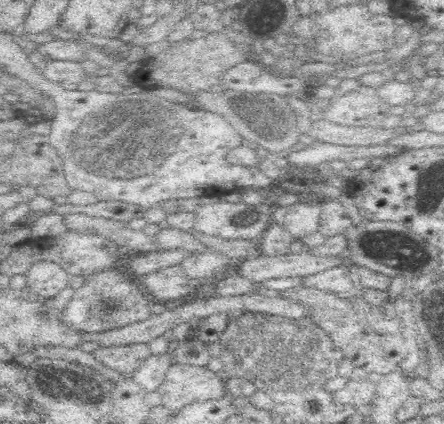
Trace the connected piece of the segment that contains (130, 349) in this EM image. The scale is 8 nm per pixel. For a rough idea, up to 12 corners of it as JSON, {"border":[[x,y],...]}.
{"border":[[149,343],[101,346],[94,358],[116,372],[135,372]]}

